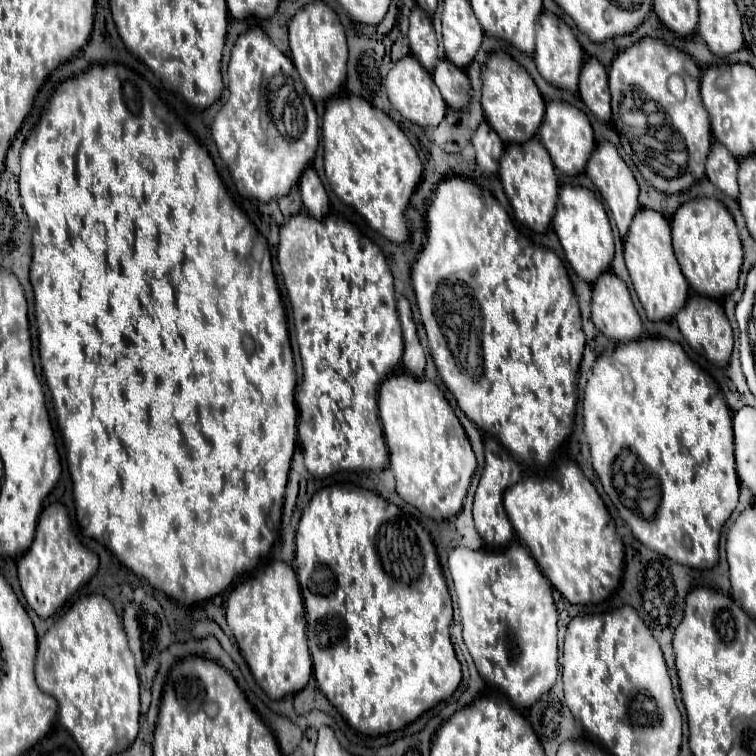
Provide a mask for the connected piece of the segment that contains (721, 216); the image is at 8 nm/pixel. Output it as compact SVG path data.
M696 197L680 205L672 217L672 243L682 273L696 293L720 299L736 289L742 267L742 243L724 203L714 197Z

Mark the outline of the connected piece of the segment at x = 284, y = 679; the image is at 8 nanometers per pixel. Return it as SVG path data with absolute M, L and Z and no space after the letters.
M276 559L238 583L226 601L226 619L256 683L268 697L282 699L306 687L312 676L312 660L306 639L304 601L290 563Z

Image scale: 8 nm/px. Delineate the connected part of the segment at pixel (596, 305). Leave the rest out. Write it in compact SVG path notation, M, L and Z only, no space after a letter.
M612 271L602 273L592 291L592 323L620 343L642 337L642 321L626 283Z

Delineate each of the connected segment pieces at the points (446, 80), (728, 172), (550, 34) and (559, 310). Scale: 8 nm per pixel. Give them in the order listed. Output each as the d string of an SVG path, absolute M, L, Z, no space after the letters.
M442 59L436 65L432 77L434 77L434 83L438 85L440 93L444 95L444 101L448 103L448 107L454 107L454 109L466 107L470 81L462 69L458 69L452 61Z
M718 141L712 143L710 155L706 159L706 177L726 195L730 197L738 197L738 181L736 181L736 173L738 173L738 159L734 155L730 155L730 151L726 151L726 147Z
M542 13L538 17L536 23L536 53L534 53L534 61L536 67L540 71L540 75L562 89L568 91L576 91L578 89L578 75L580 75L580 67L584 61L584 51L576 39L576 35L572 33L572 29L554 13Z
M450 177L438 183L438 187L432 191L430 199L426 201L426 241L422 245L422 251L418 253L414 265L412 265L412 287L416 293L422 325L428 335L430 353L434 359L434 365L448 387L448 391L456 397L458 407L474 421L480 429L492 433L502 441L506 449L512 453L534 459L540 467L548 467L552 459L552 451L562 445L562 441L570 435L572 423L574 423L574 407L576 407L576 375L582 361L584 351L584 331L582 331L582 319L578 309L578 299L574 295L568 271L560 257L546 247L534 245L528 237L524 237L512 223L506 209L498 203L498 199L488 191L484 191L474 179L468 177Z

